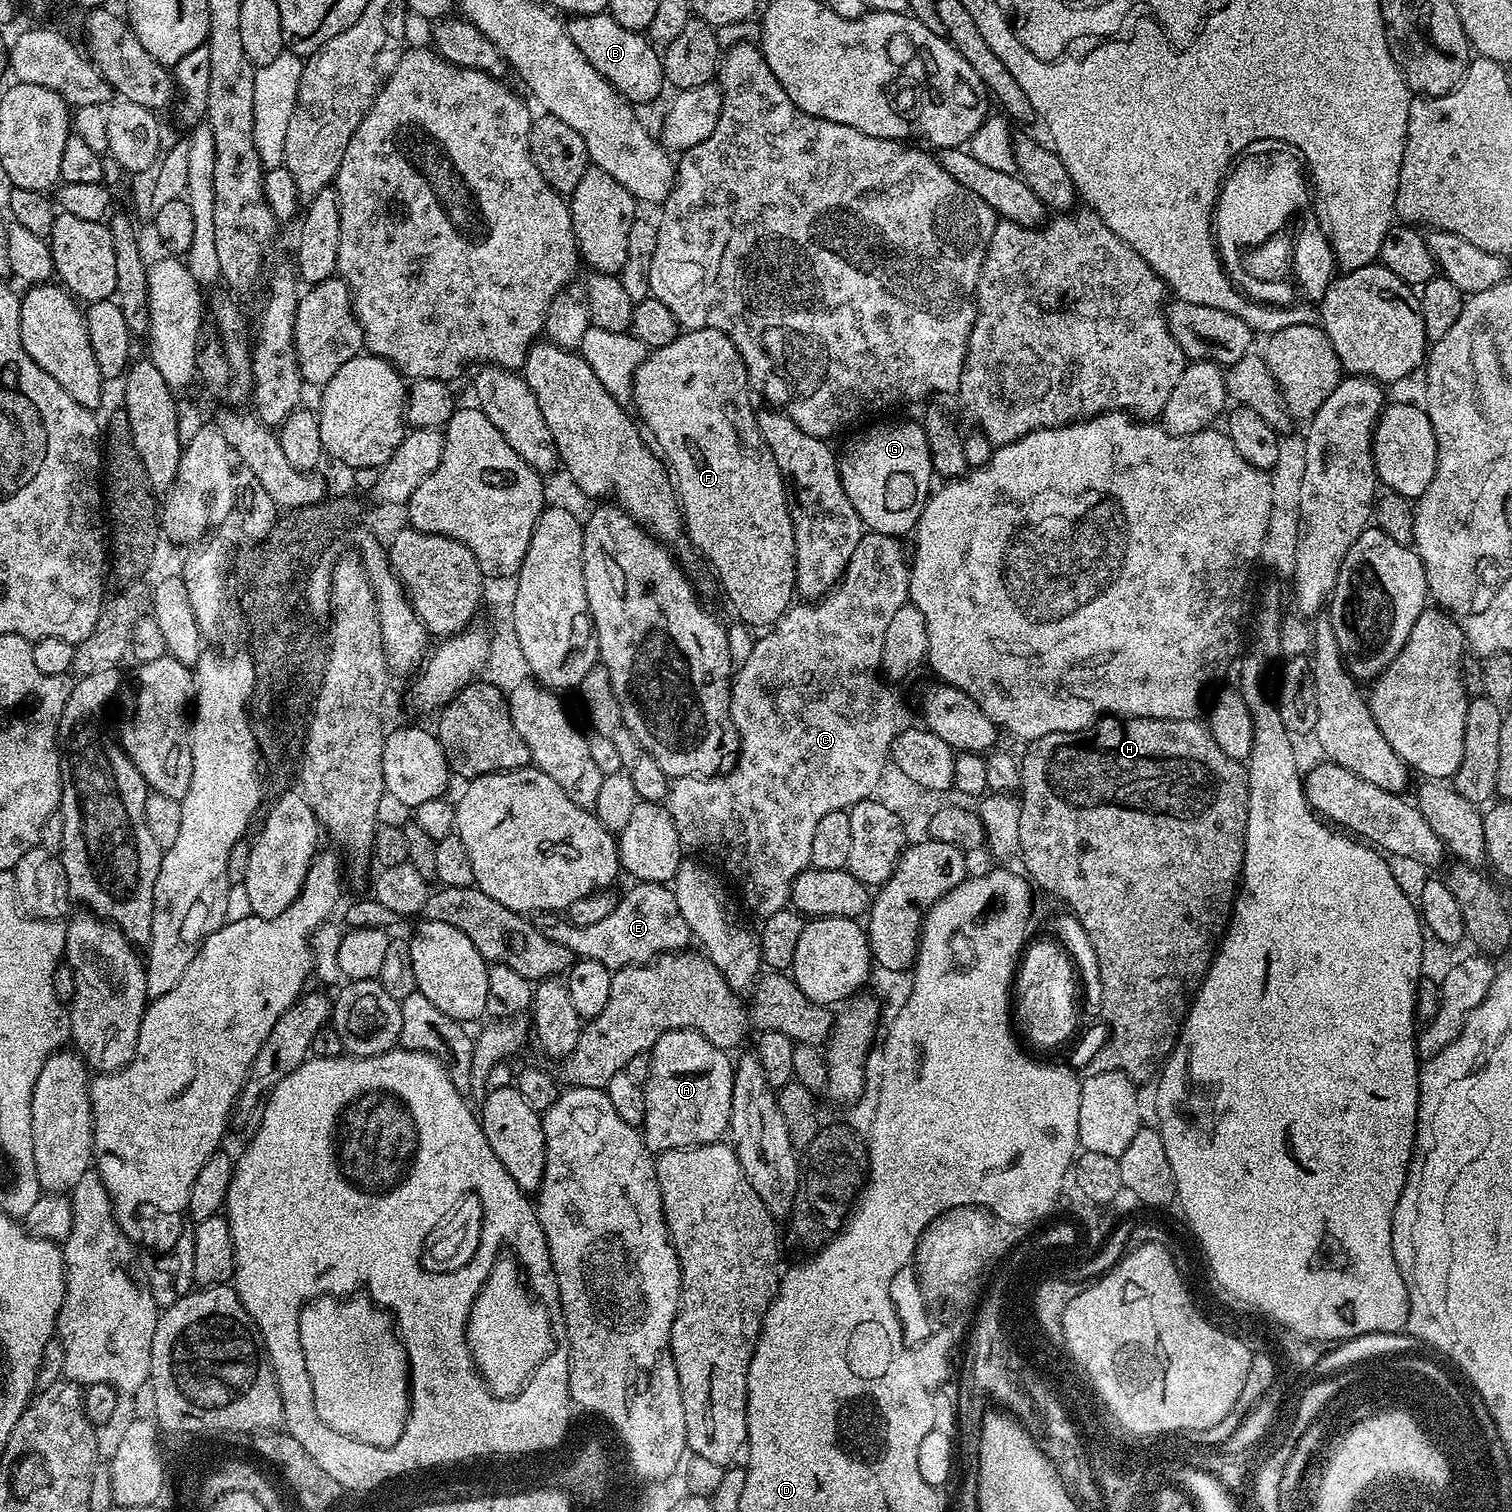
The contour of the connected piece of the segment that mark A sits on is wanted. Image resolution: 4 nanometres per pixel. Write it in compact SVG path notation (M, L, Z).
M679 1028L678 1030L670 1030L666 1034L662 1034L662 1038L658 1038L658 1042L650 1049L650 1074L648 1080L643 1085L646 1094L646 1114L642 1125L642 1135L644 1144L649 1152L659 1154L666 1150L674 1150L675 1148L697 1148L699 1144L715 1144L725 1139L726 1133L729 1131L728 1123L730 1122L730 1114L732 1113L732 1073L734 1071L734 1060L725 1049L719 1048L711 1044L701 1032L692 1032L688 1028Z

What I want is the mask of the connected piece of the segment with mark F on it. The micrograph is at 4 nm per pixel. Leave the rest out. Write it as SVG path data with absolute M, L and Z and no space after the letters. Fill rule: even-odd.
M693 328L691 330L681 331L674 338L674 342L666 342L666 346L654 348L649 351L642 366L634 374L632 383L631 403L636 404L640 411L639 419L644 419L643 427L652 431L651 439L656 439L655 447L659 455L666 461L671 475L674 477L674 487L677 497L680 501L680 510L684 517L684 531L695 551L701 557L704 556L712 563L712 568L716 571L716 576L720 579L720 584L724 587L724 596L732 603L734 611L740 615L739 619L749 626L764 624L763 626L775 625L776 621L788 611L794 600L796 590L796 563L794 562L794 545L792 545L792 531L788 525L787 512L784 511L784 498L780 488L780 471L778 462L772 456L772 451L766 446L762 438L760 428L756 425L754 407L752 400L748 397L750 385L748 383L748 371L730 338L722 334L722 330L713 328Z

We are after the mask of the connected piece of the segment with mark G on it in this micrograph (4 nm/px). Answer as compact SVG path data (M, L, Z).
M919 423L880 424L862 433L838 463L846 498L858 510L865 529L897 538L915 529L934 488L932 451Z

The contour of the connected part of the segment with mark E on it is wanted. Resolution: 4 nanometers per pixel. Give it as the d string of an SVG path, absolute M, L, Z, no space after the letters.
M636 882L631 886L633 888L625 896L617 899L610 915L599 922L590 926L574 926L567 915L541 912L534 920L536 929L550 942L556 942L572 952L573 957L602 962L602 966L613 970L631 964L646 964L666 952L685 949L692 935L678 908L675 891L664 884Z

